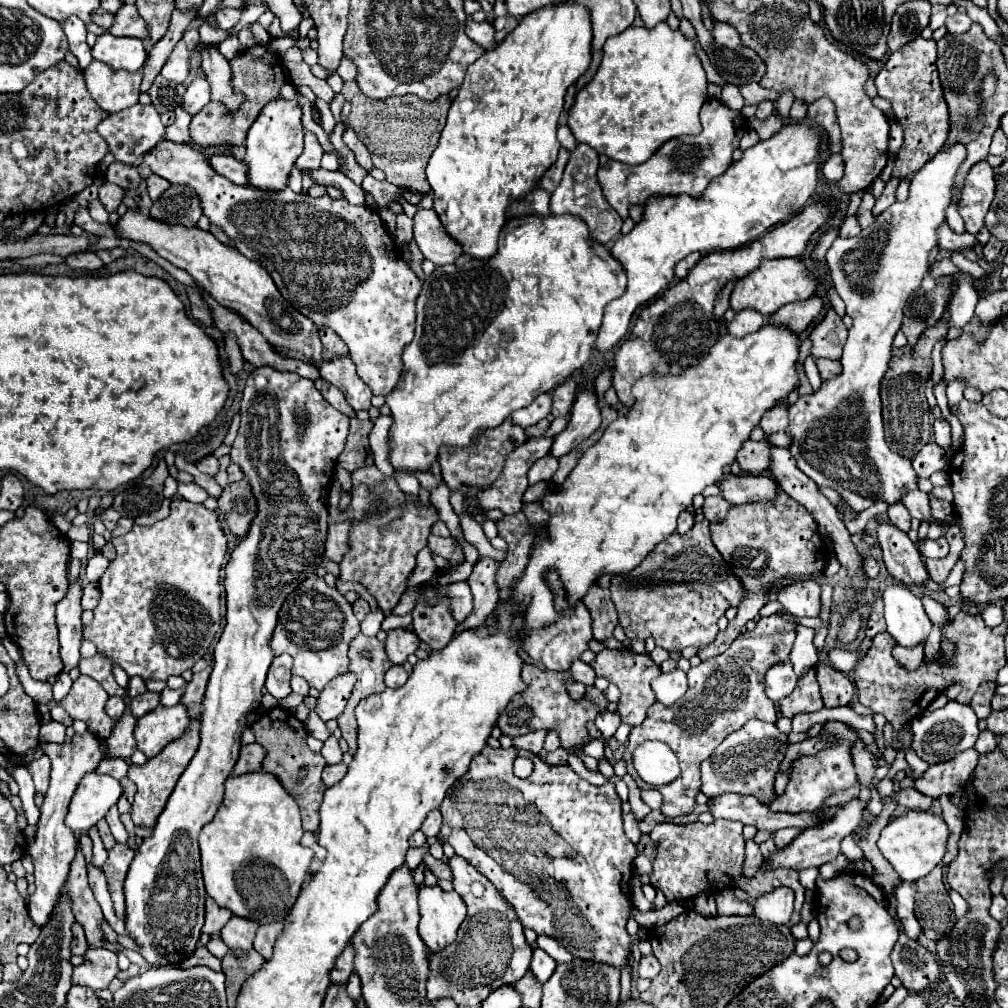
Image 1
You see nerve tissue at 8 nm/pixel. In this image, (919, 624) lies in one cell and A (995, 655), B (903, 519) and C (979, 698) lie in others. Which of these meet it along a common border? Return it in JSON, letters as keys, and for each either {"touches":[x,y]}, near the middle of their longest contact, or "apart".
{"A":{"touches":[892,636]},"B":"apart","C":"apart"}

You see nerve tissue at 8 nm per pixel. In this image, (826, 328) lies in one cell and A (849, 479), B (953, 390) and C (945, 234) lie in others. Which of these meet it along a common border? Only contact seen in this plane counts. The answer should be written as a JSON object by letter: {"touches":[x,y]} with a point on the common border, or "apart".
{"A":{"touches":[844,345]},"B":"apart","C":"apart"}

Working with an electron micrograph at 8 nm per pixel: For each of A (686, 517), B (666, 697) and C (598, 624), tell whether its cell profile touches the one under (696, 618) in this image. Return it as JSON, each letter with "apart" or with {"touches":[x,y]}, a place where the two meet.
{"A":{"touches":[685,533]},"B":"apart","C":{"touches":[614,605]}}

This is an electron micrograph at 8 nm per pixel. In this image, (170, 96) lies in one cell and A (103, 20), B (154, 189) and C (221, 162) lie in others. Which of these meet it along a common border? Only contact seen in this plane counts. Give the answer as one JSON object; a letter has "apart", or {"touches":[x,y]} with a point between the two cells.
{"A":"apart","B":"apart","C":"apart"}

